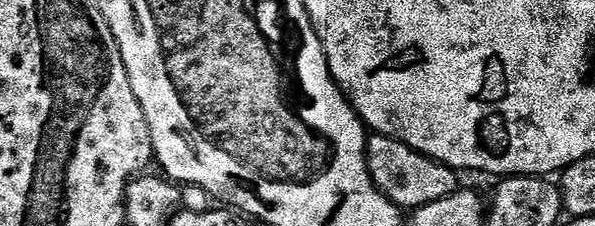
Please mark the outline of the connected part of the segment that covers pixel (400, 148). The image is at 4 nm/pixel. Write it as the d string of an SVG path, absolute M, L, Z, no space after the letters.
M370 135L365 146L365 161L369 164L369 173L373 181L377 183L377 189L391 203L396 204L402 210L416 210L427 206L431 202L439 202L439 198L447 198L451 193L458 191L459 188L459 184L457 184L458 173L454 169L433 160L430 156L419 154L411 146L407 146L390 136Z

